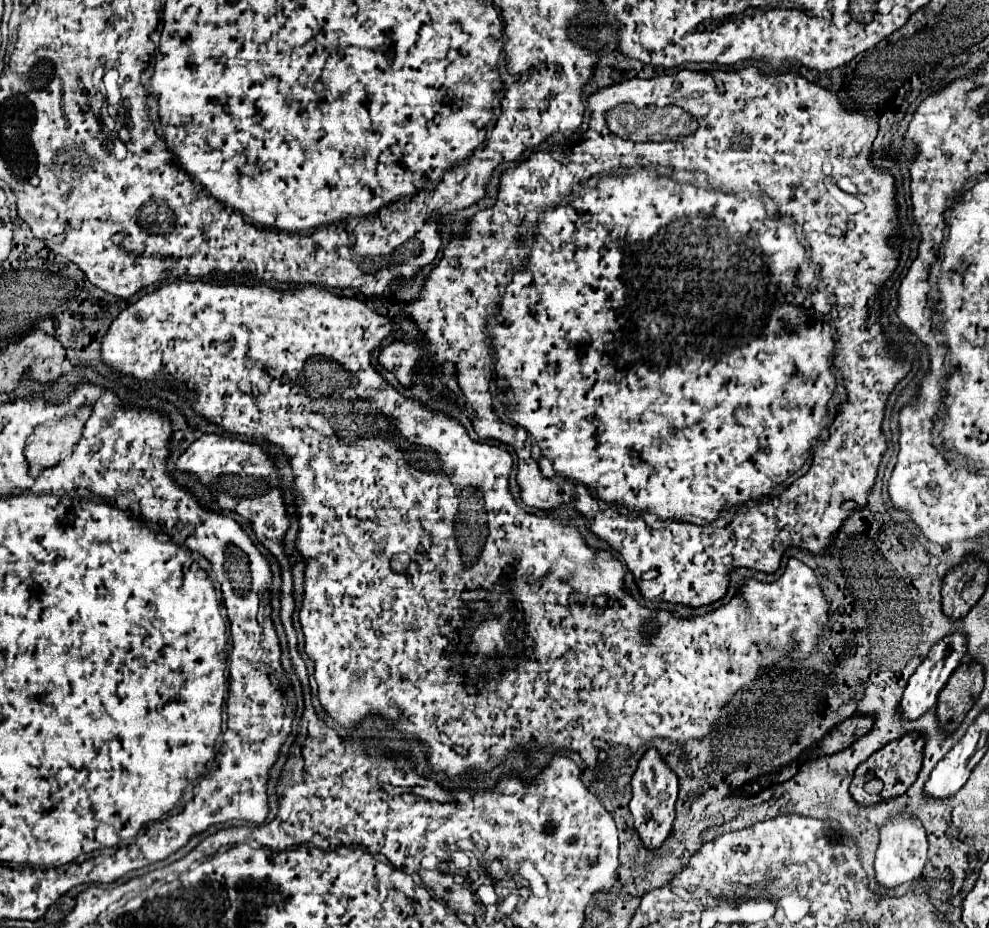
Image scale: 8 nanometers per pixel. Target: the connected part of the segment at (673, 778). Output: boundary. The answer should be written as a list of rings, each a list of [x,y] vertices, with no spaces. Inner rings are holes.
[[[648,748],[632,776],[632,800],[630,800],[634,826],[646,848],[658,848],[668,838],[674,822],[676,794],[678,794],[678,776],[674,774],[674,770],[670,770],[670,766],[666,766],[656,748]]]

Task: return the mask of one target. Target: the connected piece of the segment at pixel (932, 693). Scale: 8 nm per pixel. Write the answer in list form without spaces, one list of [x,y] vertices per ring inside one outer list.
[[[962,632],[948,634],[938,644],[932,646],[932,650],[924,658],[924,662],[916,668],[916,672],[912,674],[912,678],[910,678],[908,686],[906,686],[904,698],[900,702],[900,714],[902,714],[904,720],[906,718],[920,718],[924,712],[928,712],[936,704],[938,692],[946,686],[950,674],[956,670],[956,666],[960,664],[960,660],[962,660],[964,654],[966,654],[966,638],[964,638]]]

